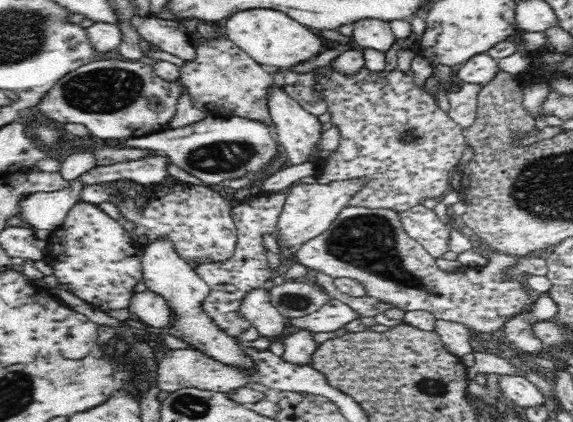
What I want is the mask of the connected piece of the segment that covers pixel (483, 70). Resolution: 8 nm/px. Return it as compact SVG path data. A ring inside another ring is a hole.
M487 52L474 55L465 63L454 68L456 80L470 84L488 85L499 70L498 59L492 58Z

